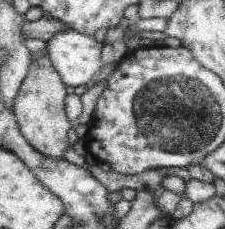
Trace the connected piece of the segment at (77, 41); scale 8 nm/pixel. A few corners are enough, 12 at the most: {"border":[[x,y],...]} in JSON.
{"border":[[63,27],[45,50],[63,84],[87,84],[99,72],[99,48]]}

